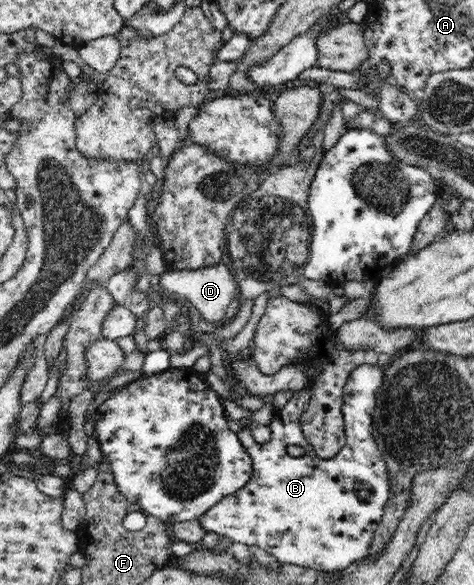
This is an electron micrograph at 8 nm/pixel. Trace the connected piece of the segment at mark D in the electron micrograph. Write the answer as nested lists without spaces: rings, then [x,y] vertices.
[[[219,263],[197,270],[169,270],[163,272],[159,288],[164,288],[174,297],[185,297],[199,312],[205,321],[214,326],[222,325],[227,320],[227,309],[231,302],[239,297],[239,289],[229,265]]]

